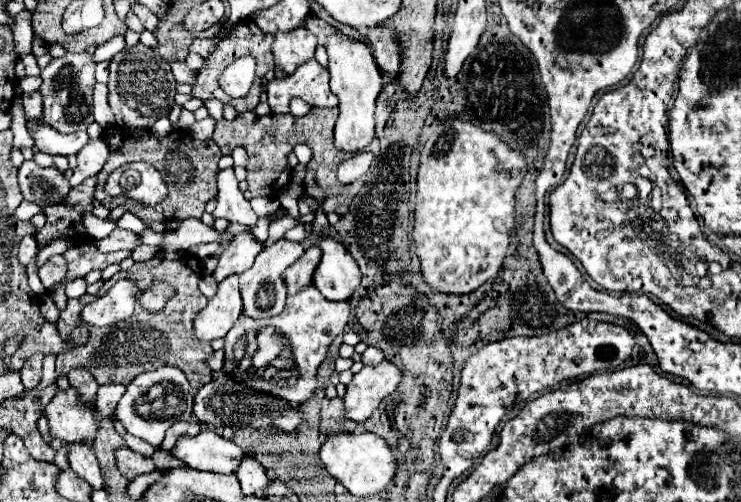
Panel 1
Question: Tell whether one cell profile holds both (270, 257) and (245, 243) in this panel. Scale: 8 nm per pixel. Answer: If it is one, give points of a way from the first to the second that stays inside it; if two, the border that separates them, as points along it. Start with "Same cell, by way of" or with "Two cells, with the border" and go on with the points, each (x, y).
Two cells, with the border (239, 274), (252, 268), (258, 253), (264, 250), (264, 247)

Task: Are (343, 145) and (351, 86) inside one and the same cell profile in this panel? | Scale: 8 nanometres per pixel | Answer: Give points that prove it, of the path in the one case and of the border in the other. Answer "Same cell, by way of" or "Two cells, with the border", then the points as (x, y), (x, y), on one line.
Same cell, by way of (349, 116)

